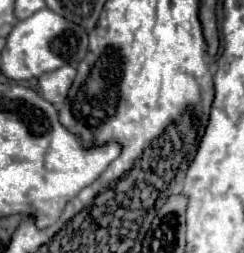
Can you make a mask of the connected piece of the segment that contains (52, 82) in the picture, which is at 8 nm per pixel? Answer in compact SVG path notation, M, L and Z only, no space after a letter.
M62 66L62 68L54 70L54 72L42 74L42 76L38 78L38 88L40 88L42 96L44 96L48 102L56 104L56 102L62 102L62 100L66 98L68 88L70 88L74 76L76 76L74 66Z

